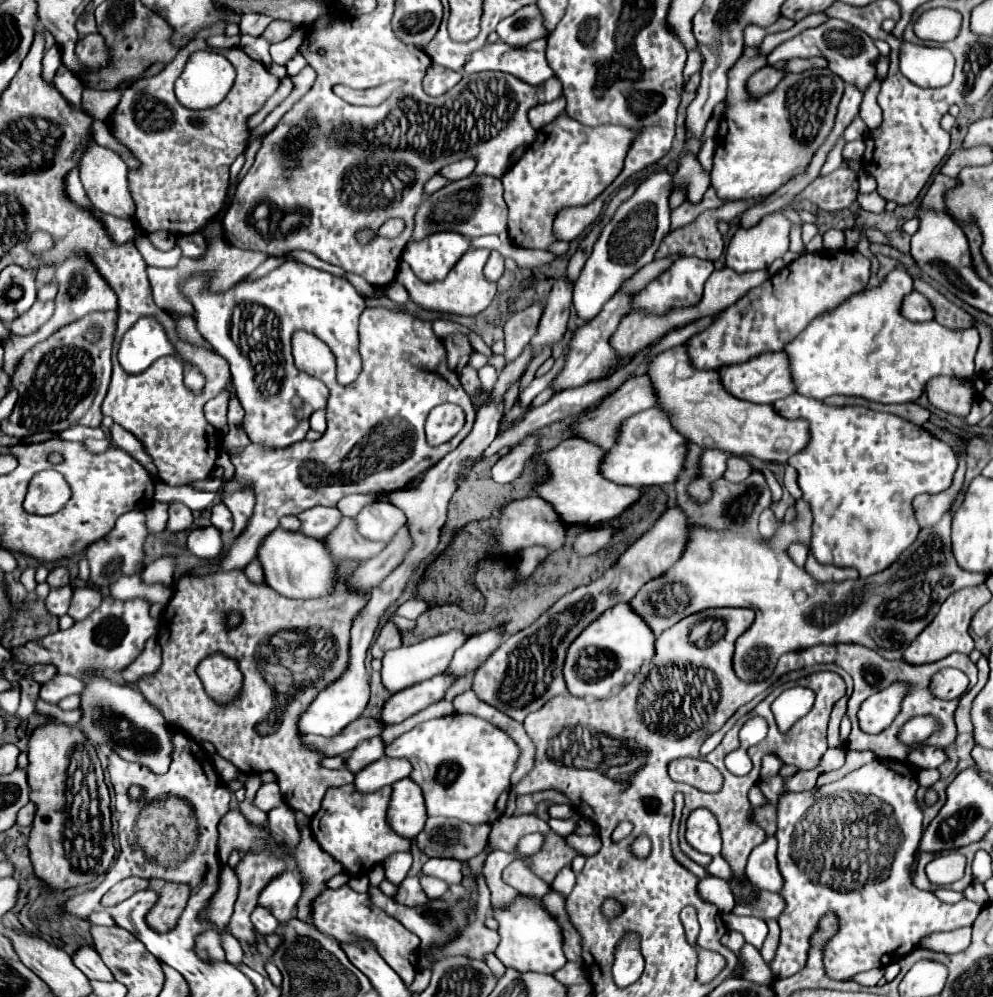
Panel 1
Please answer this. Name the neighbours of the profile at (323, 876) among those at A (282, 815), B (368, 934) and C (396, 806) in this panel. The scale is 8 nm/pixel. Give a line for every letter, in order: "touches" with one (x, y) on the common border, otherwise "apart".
A: touches (287, 842)
B: touches (312, 904)
C: apart

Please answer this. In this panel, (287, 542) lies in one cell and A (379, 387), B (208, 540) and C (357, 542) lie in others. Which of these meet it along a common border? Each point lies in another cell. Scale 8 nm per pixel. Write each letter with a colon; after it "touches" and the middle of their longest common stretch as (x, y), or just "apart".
A: touches (261, 540)
B: apart
C: touches (328, 550)

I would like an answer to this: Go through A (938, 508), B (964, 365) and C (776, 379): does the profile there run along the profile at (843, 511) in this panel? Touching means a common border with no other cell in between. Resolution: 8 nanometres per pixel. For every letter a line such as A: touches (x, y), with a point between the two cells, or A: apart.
A: touches (928, 494)
B: touches (808, 397)
C: touches (782, 398)

